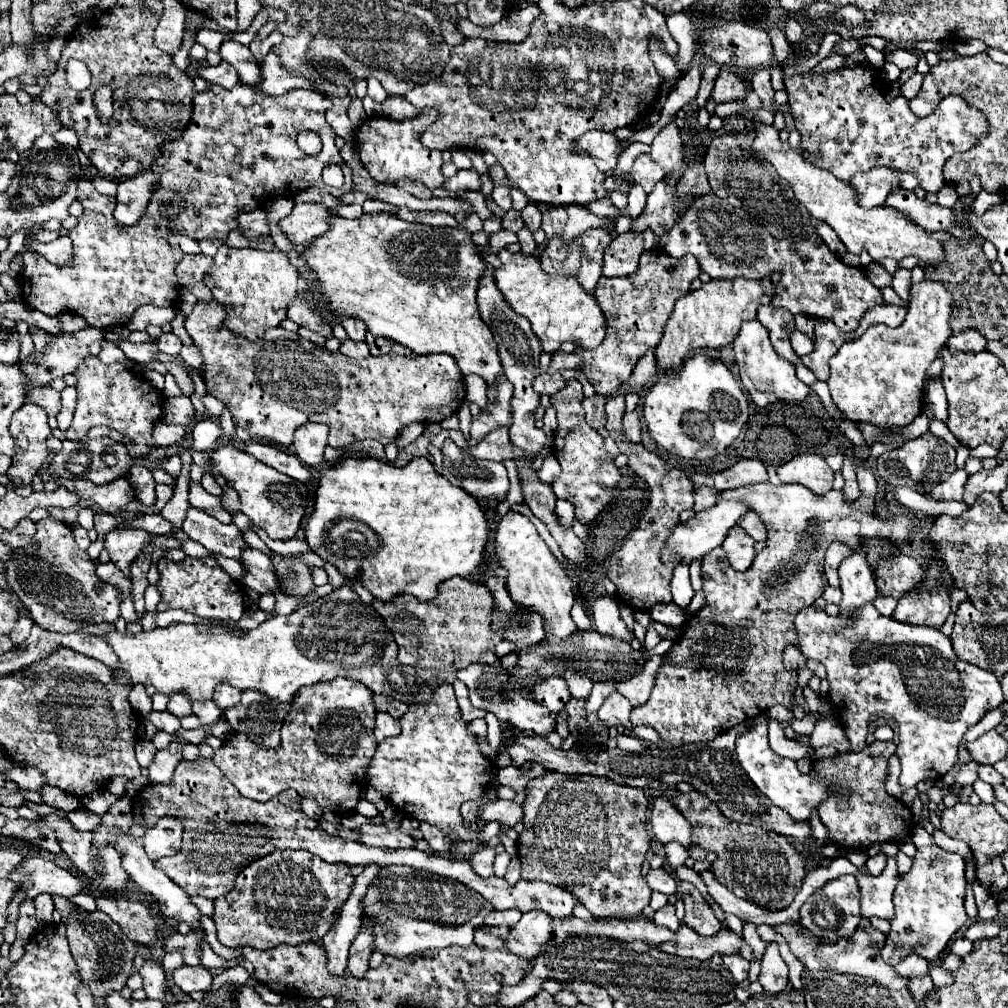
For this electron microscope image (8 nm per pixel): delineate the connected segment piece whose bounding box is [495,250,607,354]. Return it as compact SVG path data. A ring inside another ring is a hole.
M501 250L499 258L503 268L495 270L495 282L505 300L515 312L531 322L535 336L541 340L545 352L553 354L563 342L573 342L577 348L593 350L605 338L605 316L595 302L595 296L579 286L575 276L547 274L541 266L541 258L535 254L513 254Z

